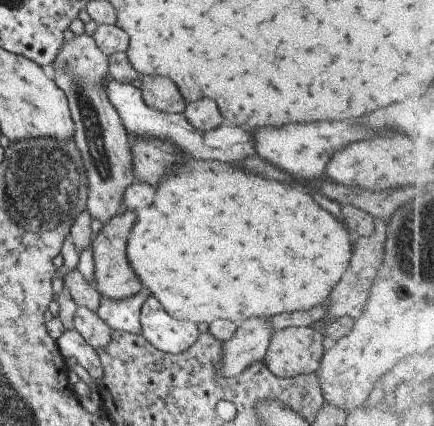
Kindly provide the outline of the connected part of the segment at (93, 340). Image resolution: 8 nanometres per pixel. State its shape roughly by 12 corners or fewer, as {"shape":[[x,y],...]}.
{"shape":[[76,306],[73,329],[94,349],[111,329],[96,312]]}

